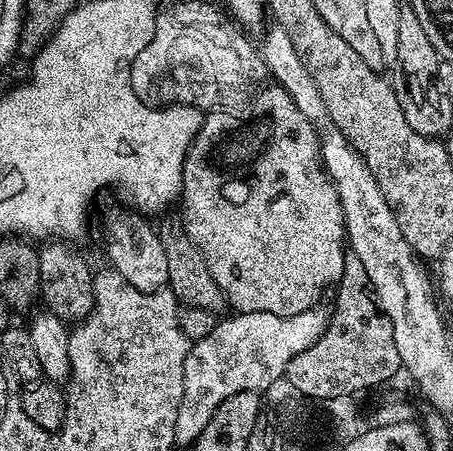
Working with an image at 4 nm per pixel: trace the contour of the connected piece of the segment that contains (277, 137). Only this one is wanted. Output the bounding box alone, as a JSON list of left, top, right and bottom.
[182,84,346,316]

